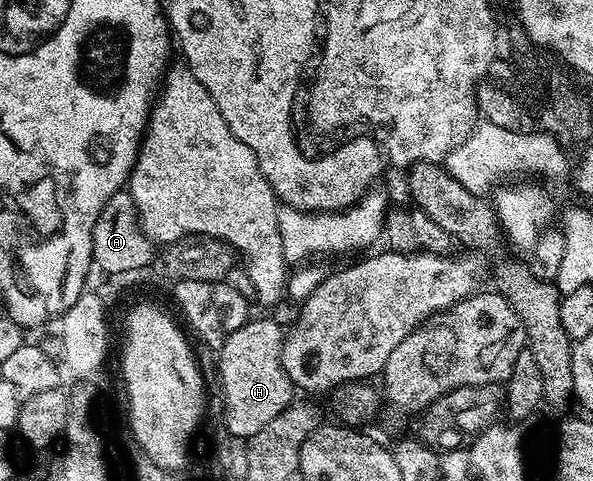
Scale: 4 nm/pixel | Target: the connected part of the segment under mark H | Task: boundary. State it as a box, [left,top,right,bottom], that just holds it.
[218,319,293,439]

